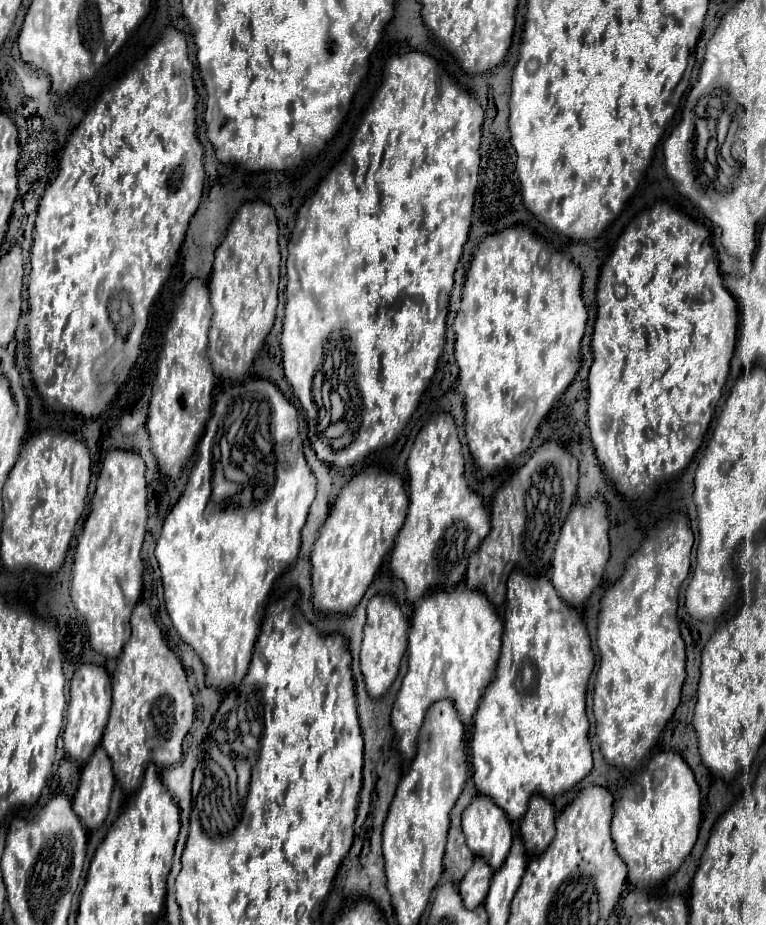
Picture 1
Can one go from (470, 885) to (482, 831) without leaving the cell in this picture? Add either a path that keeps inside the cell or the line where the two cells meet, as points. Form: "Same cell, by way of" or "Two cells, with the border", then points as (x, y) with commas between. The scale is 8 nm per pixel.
Two cells, with the border (476, 857), (481, 857), (482, 859), (485, 859), (488, 862), (488, 865), (490, 865), (490, 867), (492, 867), (492, 869), (495, 872)

